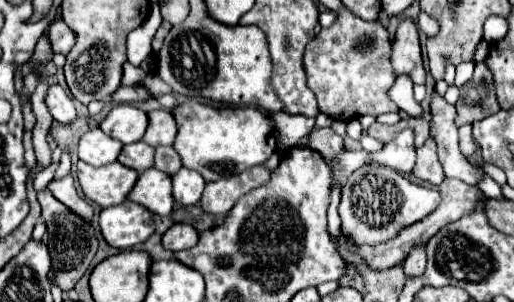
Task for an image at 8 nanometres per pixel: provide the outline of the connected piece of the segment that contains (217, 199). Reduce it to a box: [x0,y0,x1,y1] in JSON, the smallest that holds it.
[200,165,270,215]

